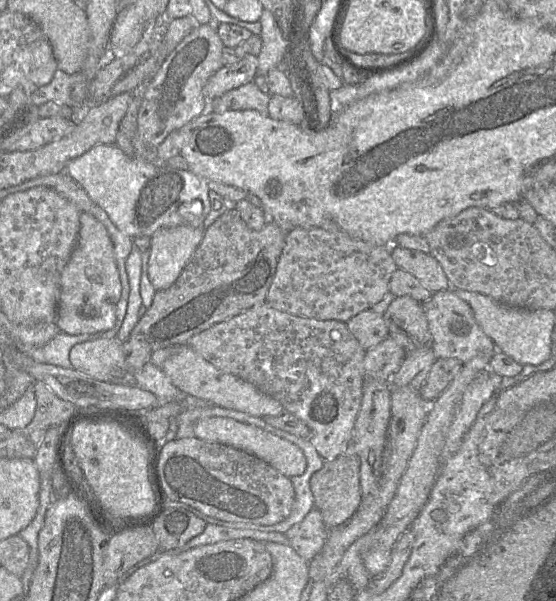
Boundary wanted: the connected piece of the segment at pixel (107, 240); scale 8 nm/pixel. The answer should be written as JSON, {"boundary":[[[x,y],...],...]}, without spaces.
{"boundary":[[[81,213],[76,245],[61,273],[55,324],[69,335],[111,329],[116,322],[121,282],[113,242],[105,226],[89,213]]]}

